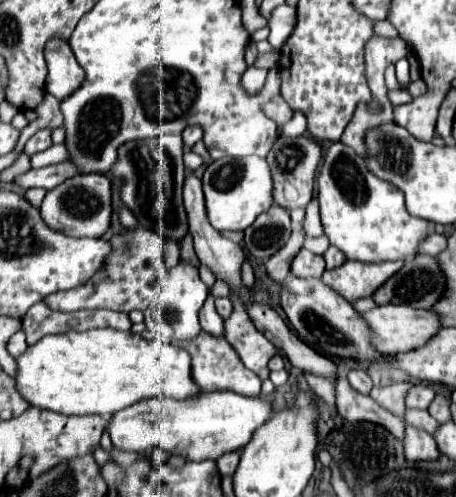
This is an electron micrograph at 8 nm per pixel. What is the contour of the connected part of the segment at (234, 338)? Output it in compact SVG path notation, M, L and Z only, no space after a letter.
M231 297L233 301L233 313L225 319L225 331L223 337L233 345L233 349L239 353L243 365L257 373L261 379L269 377L269 359L277 353L277 347L265 339L253 321L247 315L245 303L237 301L237 297Z

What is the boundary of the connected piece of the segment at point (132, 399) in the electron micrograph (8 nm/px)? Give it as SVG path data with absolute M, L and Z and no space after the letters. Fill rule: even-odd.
M89 329L83 333L71 331L71 333L47 335L33 347L27 347L27 351L21 357L17 357L17 365L19 365L19 373L15 377L15 383L23 399L31 405L67 413L67 415L97 413L109 417L109 413L115 413L117 409L125 409L141 399L149 399L157 395L185 399L203 393L201 389L197 389L197 385L193 385L193 375L189 373L191 369L189 353L185 353L185 349L163 341L147 341L133 331Z

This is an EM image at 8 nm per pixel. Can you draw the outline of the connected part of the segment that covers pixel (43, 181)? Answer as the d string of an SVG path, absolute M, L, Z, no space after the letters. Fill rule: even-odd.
M57 163L57 165L43 167L43 169L31 169L23 173L21 177L17 177L15 183L21 185L23 189L31 189L31 187L55 189L65 179L71 179L75 175L79 175L79 169L73 163Z

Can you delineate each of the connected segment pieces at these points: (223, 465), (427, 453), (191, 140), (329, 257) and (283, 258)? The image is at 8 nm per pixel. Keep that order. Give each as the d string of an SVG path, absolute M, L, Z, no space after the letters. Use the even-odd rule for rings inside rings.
M227 453L225 457L219 457L219 459L217 459L219 473L221 473L223 477L227 477L227 475L233 475L233 473L235 473L235 467L237 467L237 463L239 463L239 453Z
M407 425L407 437L405 437L405 457L407 461L437 461L439 459L439 449L433 439L433 435L409 427Z
M189 125L189 127L183 131L183 143L189 145L189 147L193 147L193 145L201 139L201 135L203 135L201 127L197 127L197 125Z
M329 247L323 257L325 257L325 261L327 261L327 269L337 269L337 267L341 267L341 265L347 261L345 255L343 255L337 247Z
M295 229L289 237L289 241L265 263L267 265L267 273L273 281L283 281L289 275L289 265L293 261L293 257L299 253L299 249L303 247L305 241L305 233L303 229Z

